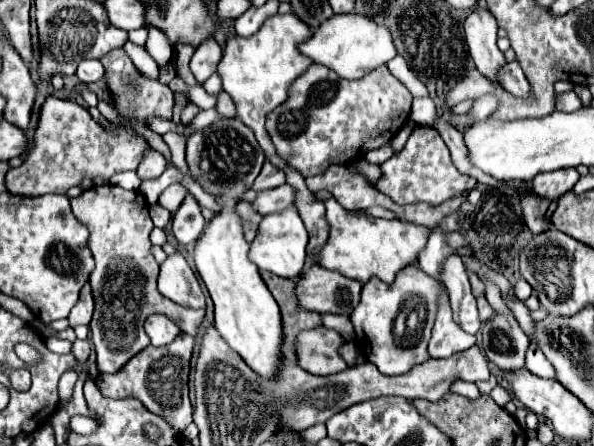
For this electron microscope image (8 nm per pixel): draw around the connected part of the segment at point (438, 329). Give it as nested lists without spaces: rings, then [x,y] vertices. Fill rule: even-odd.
[[[443,295],[439,299],[439,313],[435,319],[433,335],[429,341],[429,355],[439,359],[439,357],[451,357],[455,351],[463,351],[475,345],[475,335],[469,335],[459,329],[459,325],[451,317],[451,307],[449,307],[449,297]]]

